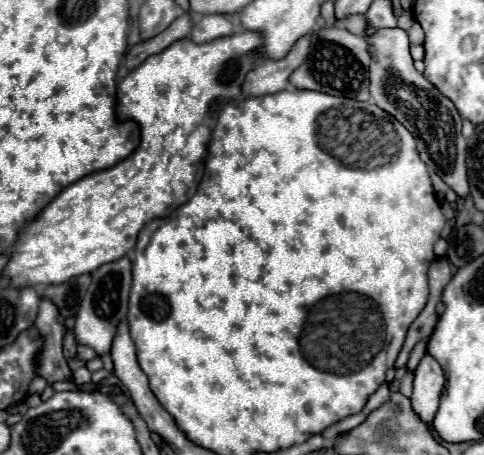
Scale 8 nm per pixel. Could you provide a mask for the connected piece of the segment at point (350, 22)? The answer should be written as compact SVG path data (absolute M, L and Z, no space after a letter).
M350 16L350 18L344 20L344 28L350 30L352 34L362 34L362 36L364 36L366 20L364 20L364 16Z

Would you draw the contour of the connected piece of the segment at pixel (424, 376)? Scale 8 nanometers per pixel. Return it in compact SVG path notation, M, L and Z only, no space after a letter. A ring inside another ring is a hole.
M424 354L414 370L414 390L410 396L412 410L424 424L432 424L434 420L444 382L446 378L436 358L432 354Z

